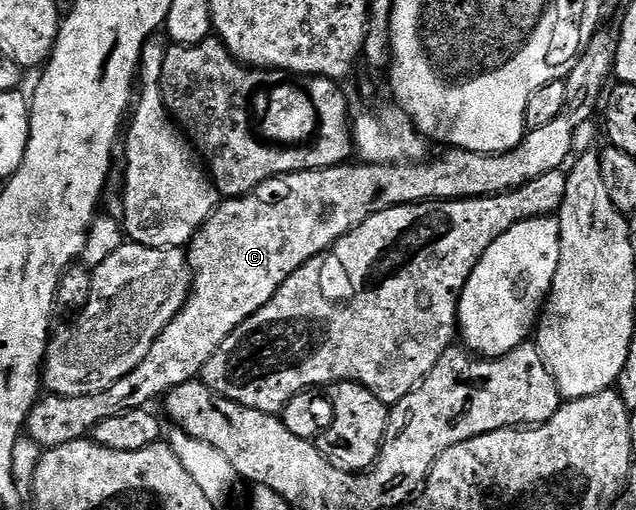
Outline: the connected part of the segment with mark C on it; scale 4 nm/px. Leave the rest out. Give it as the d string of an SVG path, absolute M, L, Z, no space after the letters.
M599 31L594 34L586 46L584 46L582 54L578 56L574 66L570 68L570 74L564 78L566 83L566 106L564 111L560 111L560 115L556 115L556 119L552 119L552 123L548 123L546 129L532 129L523 137L521 143L509 153L473 153L467 149L450 149L447 152L447 157L440 161L434 162L432 165L427 163L403 163L401 165L368 165L365 163L347 163L345 165L337 165L335 169L313 169L312 171L300 171L299 173L285 173L279 177L268 179L252 193L246 194L244 197L231 197L223 200L215 209L214 214L198 228L198 234L190 240L188 248L185 250L187 261L190 262L190 275L192 284L190 287L190 298L186 301L186 306L176 315L176 319L172 319L172 323L168 327L164 327L164 331L156 339L156 343L152 343L152 351L148 351L148 355L144 355L144 363L140 363L140 367L136 367L136 371L132 371L128 375L124 375L124 379L120 379L112 387L108 387L102 393L96 395L84 395L83 397L56 397L53 395L43 396L32 407L32 411L28 415L24 426L25 436L35 442L42 451L55 449L64 443L72 443L73 441L83 440L87 435L93 434L94 428L100 423L104 423L104 419L115 417L121 413L127 413L133 409L145 409L157 399L165 398L167 393L170 393L176 387L180 387L184 383L195 380L201 374L202 369L208 363L208 359L212 359L212 355L216 355L216 351L220 347L220 343L224 343L224 339L228 339L228 335L232 335L232 331L236 331L236 327L240 327L240 323L244 323L252 315L256 315L256 311L260 311L272 299L272 295L276 295L276 291L283 283L290 278L304 263L308 263L313 257L322 257L329 250L330 246L335 241L339 241L344 235L348 235L356 227L360 227L360 223L364 223L364 219L368 219L373 213L379 213L385 209L390 209L393 205L417 205L419 201L468 201L472 197L496 197L500 193L511 193L513 189L524 187L528 183L532 183L532 179L540 179L540 175L548 175L548 171L556 171L562 169L563 166L571 160L573 149L573 136L576 134L576 127L580 127L580 123L591 120L595 115L594 112L599 112L600 102L603 100L604 94L607 92L608 84L606 80L611 80L614 72L614 60L616 59L616 51L618 50L618 42L615 34L612 32L605 33Z

